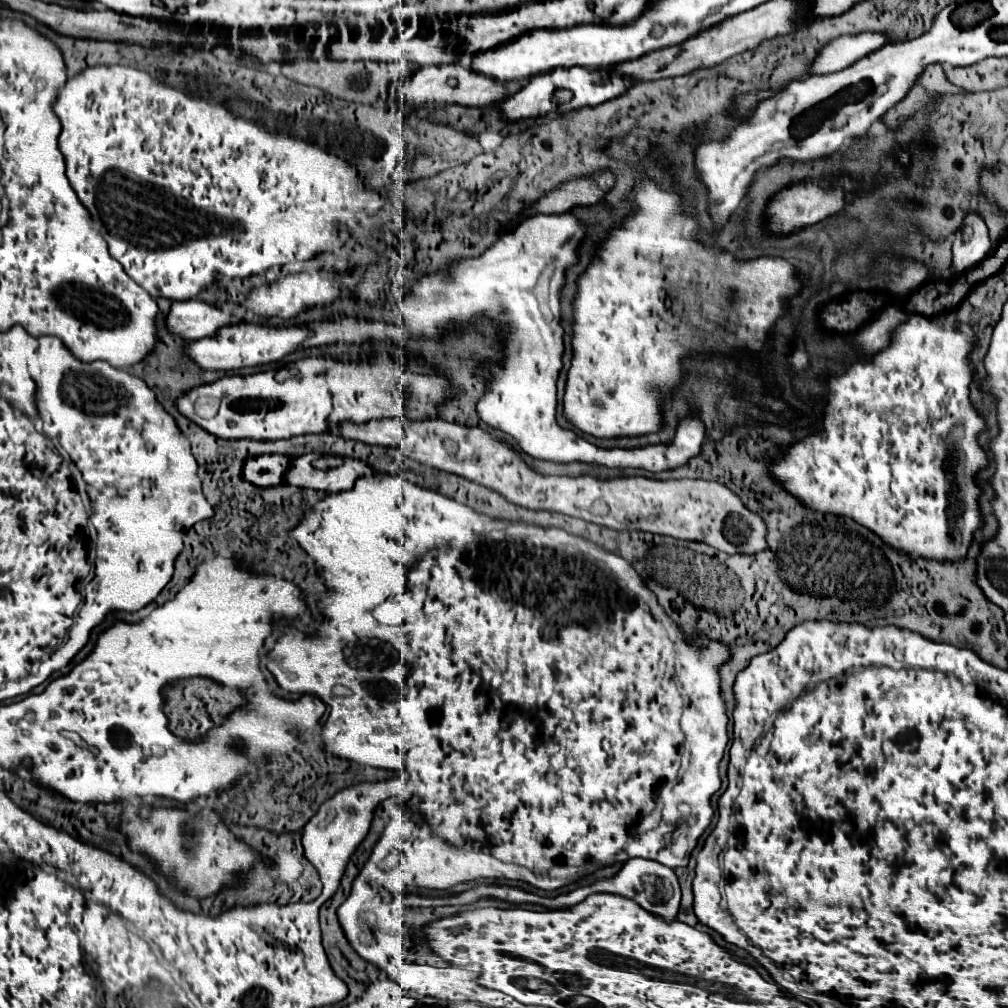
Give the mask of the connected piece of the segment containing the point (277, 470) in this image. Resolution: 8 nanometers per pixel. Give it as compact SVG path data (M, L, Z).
M260 455L246 461L244 477L258 487L274 487L284 483L286 469L288 469L286 455Z

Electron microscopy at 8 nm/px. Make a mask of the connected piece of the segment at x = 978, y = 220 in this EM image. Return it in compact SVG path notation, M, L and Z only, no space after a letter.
M968 213L960 229L954 233L952 271L964 273L968 267L976 267L990 249L992 243L988 243L988 227L984 219L978 213Z

